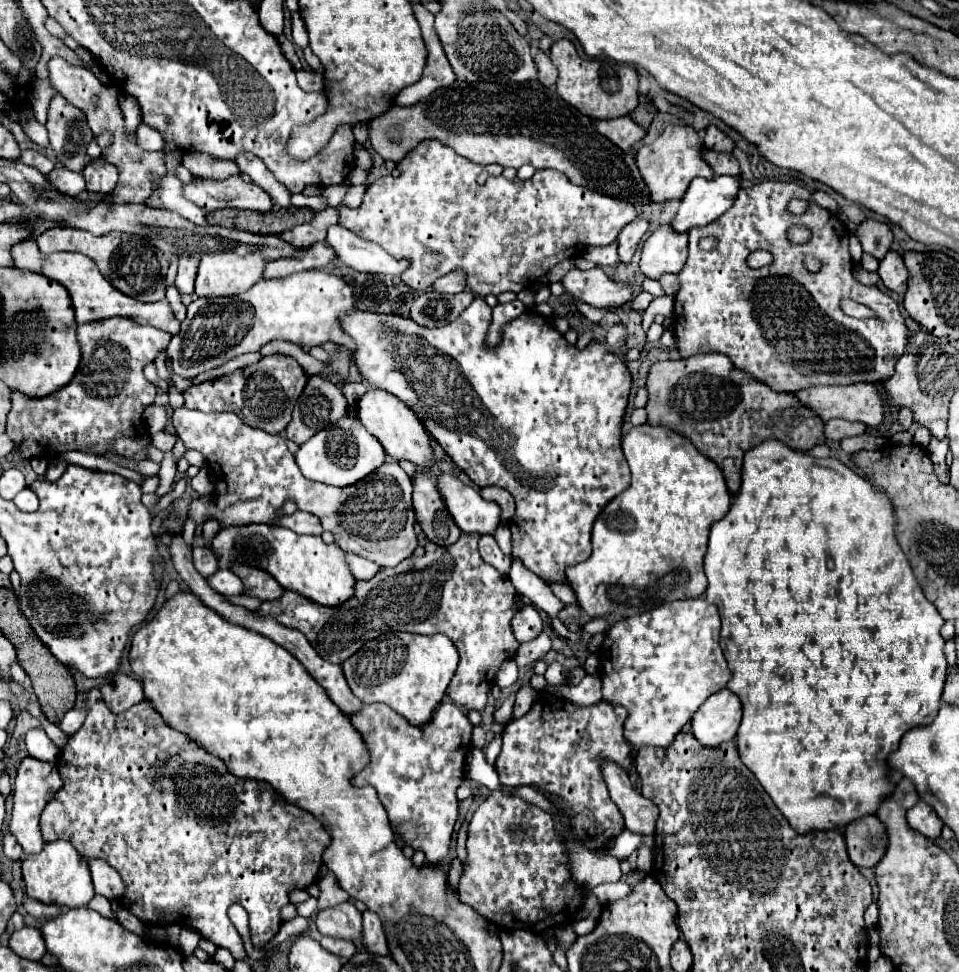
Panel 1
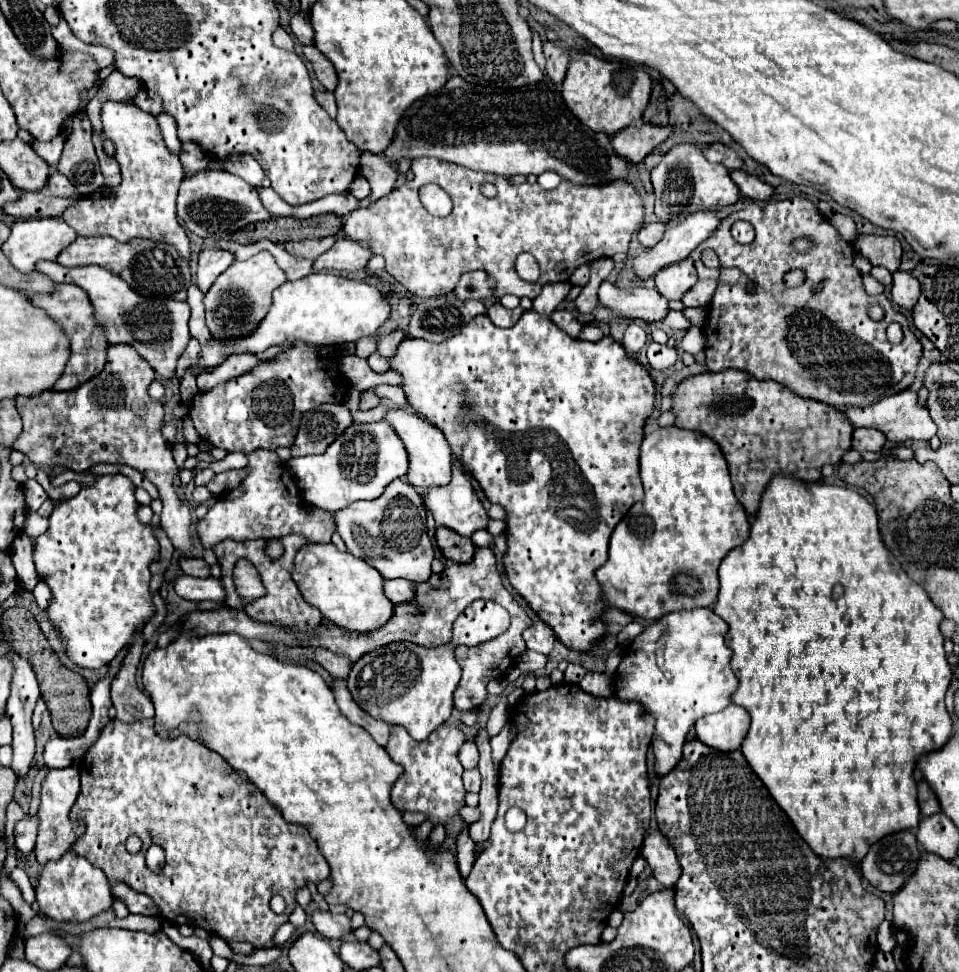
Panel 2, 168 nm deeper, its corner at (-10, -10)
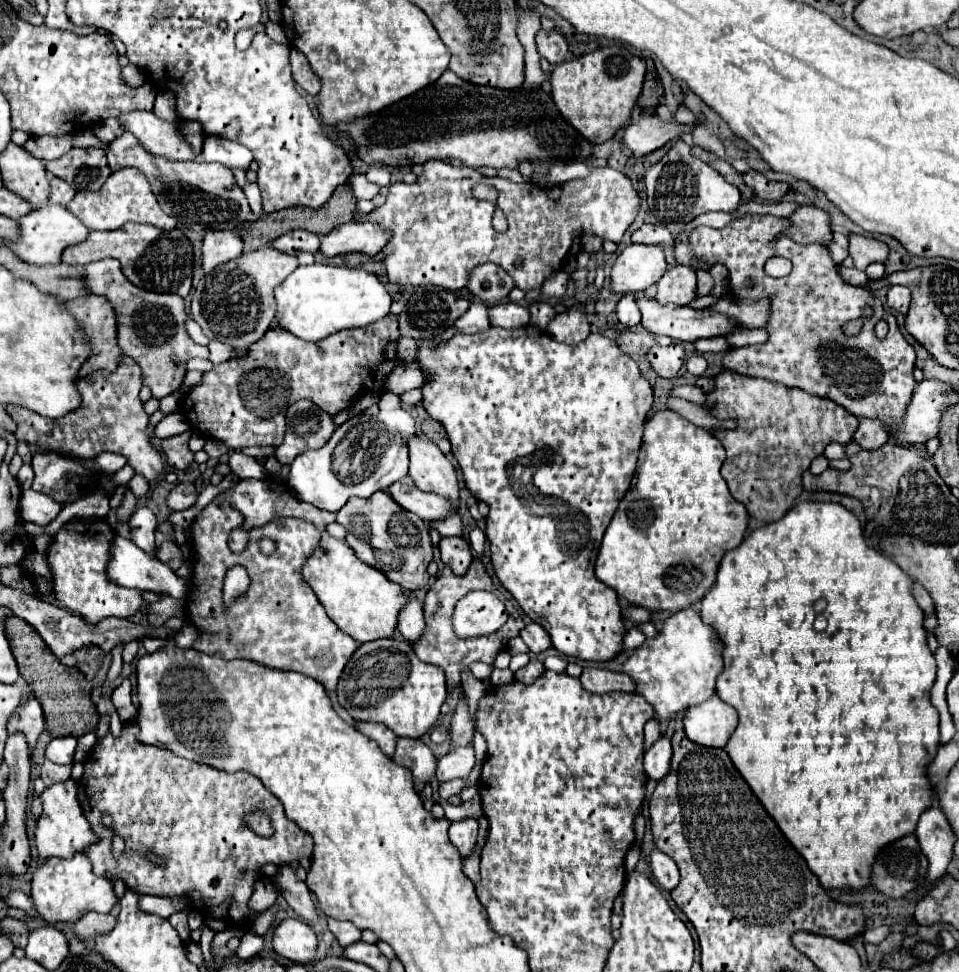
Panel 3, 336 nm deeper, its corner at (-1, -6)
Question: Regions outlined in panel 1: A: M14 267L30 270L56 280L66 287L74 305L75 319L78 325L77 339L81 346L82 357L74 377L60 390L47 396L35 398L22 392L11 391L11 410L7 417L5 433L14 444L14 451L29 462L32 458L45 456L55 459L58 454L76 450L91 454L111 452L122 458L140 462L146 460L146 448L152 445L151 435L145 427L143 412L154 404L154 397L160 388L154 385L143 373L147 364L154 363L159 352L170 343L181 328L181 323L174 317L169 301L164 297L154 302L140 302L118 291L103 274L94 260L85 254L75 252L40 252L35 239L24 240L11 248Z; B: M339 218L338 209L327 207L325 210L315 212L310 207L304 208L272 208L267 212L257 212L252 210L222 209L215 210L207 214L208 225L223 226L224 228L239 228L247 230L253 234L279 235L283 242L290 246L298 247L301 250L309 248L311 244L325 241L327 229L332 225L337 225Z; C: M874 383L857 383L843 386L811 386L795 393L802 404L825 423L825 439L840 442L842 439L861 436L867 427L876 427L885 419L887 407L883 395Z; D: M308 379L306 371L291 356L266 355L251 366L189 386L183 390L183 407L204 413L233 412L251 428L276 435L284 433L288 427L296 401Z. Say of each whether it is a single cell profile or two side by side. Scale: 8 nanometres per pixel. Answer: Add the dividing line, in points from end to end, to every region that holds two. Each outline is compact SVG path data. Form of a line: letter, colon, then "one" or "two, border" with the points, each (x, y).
A: two, border (79, 325), (95, 320), (121, 316), (135, 323), (149, 324), (157, 327), (171, 335)
B: two, border (317, 212), (309, 221), (294, 225), (279, 235)
C: two, border (824, 422), (827, 419), (843, 418), (861, 421), (867, 426)
D: one

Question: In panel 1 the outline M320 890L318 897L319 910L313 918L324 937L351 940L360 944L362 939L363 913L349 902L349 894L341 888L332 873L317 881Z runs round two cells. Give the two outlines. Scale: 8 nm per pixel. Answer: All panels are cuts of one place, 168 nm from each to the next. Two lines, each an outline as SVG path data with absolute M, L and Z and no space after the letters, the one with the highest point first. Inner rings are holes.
M332 873L319 879L317 884L320 890L320 897L317 898L319 909L334 906L335 904L346 902L350 899L349 894L346 893L346 890L341 888Z
M349 901L319 909L313 918L313 926L324 937L351 940L357 944L362 939L362 923L363 913Z

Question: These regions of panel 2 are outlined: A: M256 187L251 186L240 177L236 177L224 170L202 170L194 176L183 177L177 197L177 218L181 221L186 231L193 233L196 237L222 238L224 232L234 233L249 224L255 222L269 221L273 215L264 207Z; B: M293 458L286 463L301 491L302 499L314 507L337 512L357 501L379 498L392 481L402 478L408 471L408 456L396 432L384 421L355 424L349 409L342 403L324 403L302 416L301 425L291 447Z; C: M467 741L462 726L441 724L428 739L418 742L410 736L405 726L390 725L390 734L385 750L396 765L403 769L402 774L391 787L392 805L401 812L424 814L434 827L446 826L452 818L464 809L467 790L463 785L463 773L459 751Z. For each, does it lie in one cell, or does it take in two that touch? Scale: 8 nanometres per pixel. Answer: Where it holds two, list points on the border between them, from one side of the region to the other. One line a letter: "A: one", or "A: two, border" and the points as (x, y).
A: one
B: two, border (352, 422), (324, 451), (293, 457)
C: one

